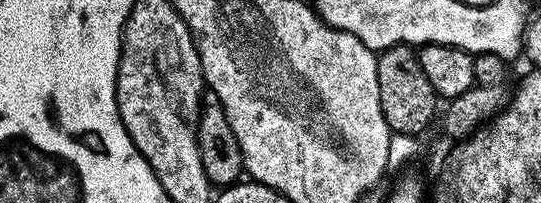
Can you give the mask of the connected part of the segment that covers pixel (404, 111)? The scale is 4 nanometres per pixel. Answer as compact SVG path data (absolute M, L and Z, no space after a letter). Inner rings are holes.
M391 47L379 56L378 90L382 92L382 113L395 134L420 137L435 121L437 91L426 77L419 54L413 48Z

